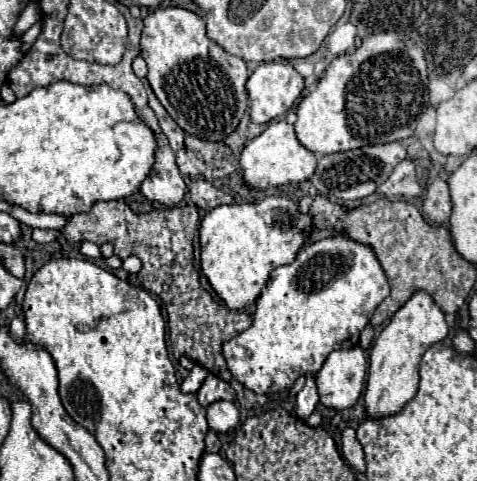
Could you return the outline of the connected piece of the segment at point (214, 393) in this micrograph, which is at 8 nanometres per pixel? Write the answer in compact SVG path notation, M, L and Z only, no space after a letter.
M208 374L204 384L200 386L200 390L196 392L196 398L198 398L200 406L206 408L208 404L218 402L218 400L230 400L230 402L234 402L236 400L236 392L234 392L234 388L228 382L216 378L214 374Z

